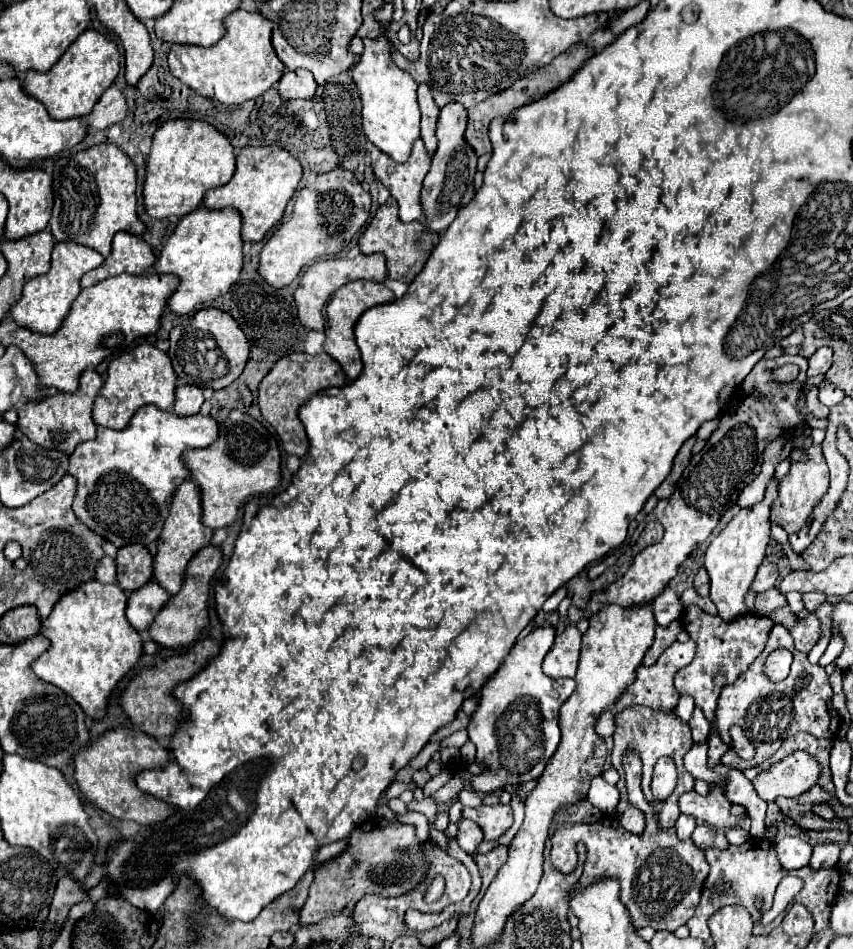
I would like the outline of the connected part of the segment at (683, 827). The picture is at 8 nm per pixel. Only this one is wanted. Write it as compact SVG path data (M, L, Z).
M680 814L678 822L676 822L678 838L680 838L680 840L688 840L688 838L692 836L694 828L696 828L696 818L690 818L690 816L686 816L686 814Z

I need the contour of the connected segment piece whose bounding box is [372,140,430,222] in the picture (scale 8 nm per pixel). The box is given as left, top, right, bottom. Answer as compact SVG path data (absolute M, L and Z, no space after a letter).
M414 142L410 158L404 164L390 160L386 154L380 154L372 164L374 176L390 190L398 202L398 214L402 222L422 220L420 190L424 176L430 168L430 156L424 148L424 142Z

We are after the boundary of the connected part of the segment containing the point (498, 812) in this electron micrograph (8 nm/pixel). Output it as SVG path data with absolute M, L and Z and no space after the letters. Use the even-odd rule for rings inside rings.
M508 804L464 808L462 816L474 820L482 828L484 840L496 840L512 826L512 808Z

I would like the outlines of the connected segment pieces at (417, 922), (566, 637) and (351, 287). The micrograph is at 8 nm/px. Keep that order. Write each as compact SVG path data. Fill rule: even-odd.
M464 904L448 906L446 910L436 912L436 914L424 914L424 912L418 912L418 910L408 910L408 914L406 914L406 926L408 926L410 930L414 930L414 932L432 930L432 928L436 928L440 922L452 918L454 914L460 916L464 910L468 910Z
M568 624L562 634L556 634L556 642L544 658L542 670L552 678L574 678L578 668L582 634L574 624Z
M356 280L356 282L344 284L342 288L338 288L332 294L332 300L326 306L326 342L324 342L324 350L342 366L348 380L356 380L360 370L362 370L360 350L354 342L354 324L358 322L358 318L364 314L366 308L386 304L386 302L392 302L392 300L394 300L394 292L390 288L386 288L384 284L378 284L378 282L372 282L372 280Z

